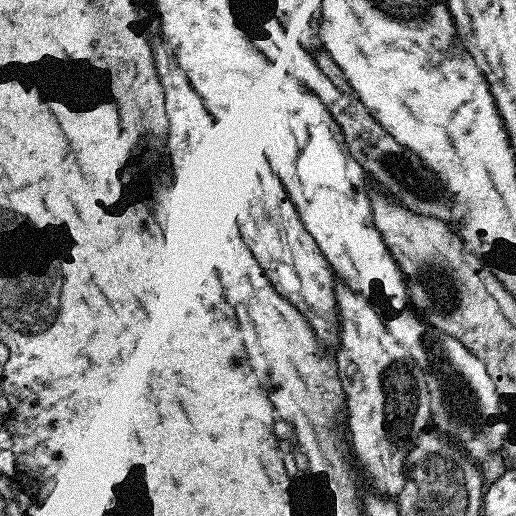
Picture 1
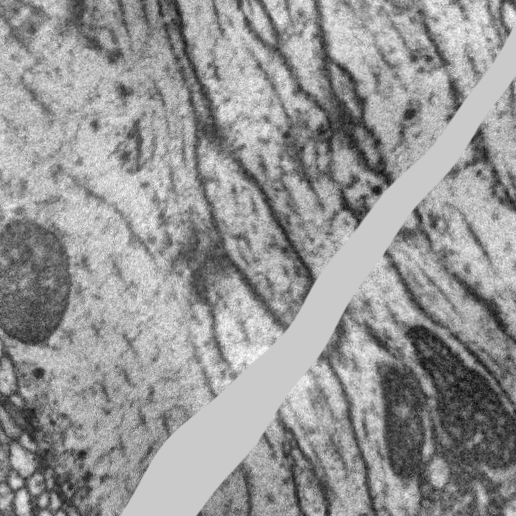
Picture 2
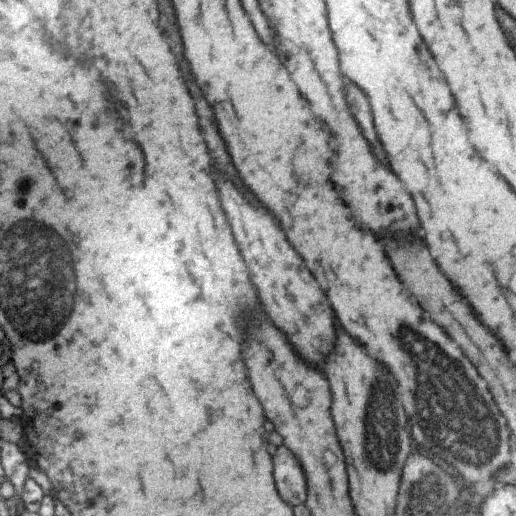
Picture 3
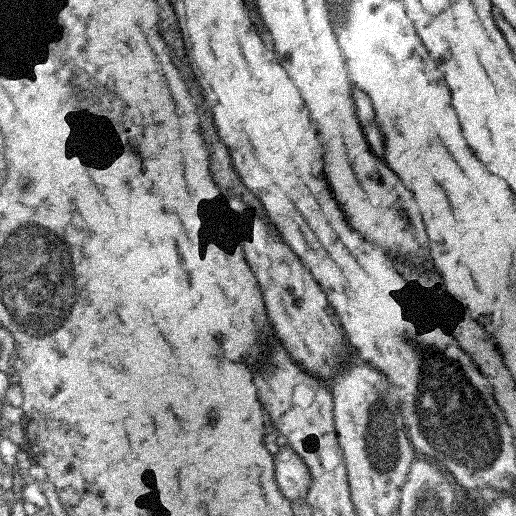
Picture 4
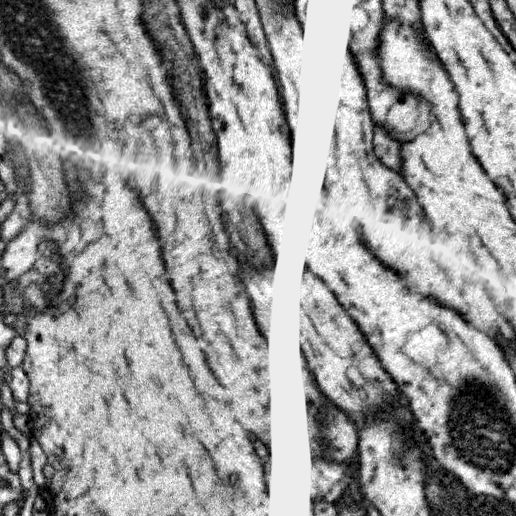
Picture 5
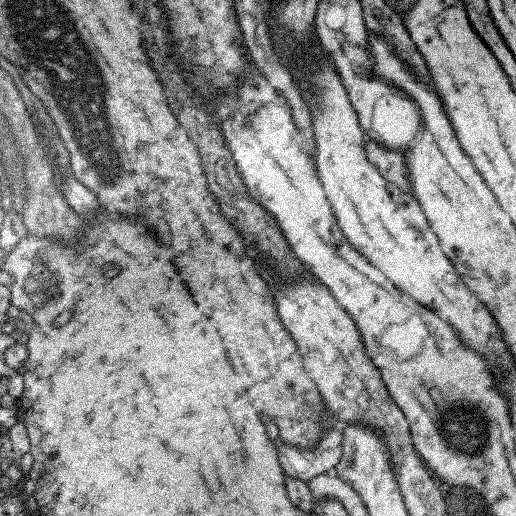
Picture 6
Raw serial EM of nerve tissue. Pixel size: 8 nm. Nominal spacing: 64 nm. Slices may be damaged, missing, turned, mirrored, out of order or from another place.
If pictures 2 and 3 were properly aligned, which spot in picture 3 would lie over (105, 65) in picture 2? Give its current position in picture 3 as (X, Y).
(103, 64)

